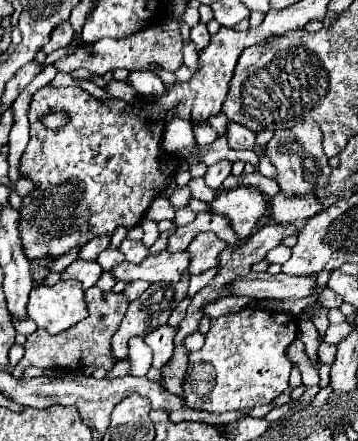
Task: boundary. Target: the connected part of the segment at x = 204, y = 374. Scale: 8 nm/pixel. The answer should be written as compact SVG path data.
M243 308L241 312L235 314L211 318L211 328L205 334L205 346L197 352L189 352L187 374L183 378L185 404L193 410L207 410L215 414L269 404L289 386L291 362L287 358L287 346L295 340L295 336L297 320L291 314Z

